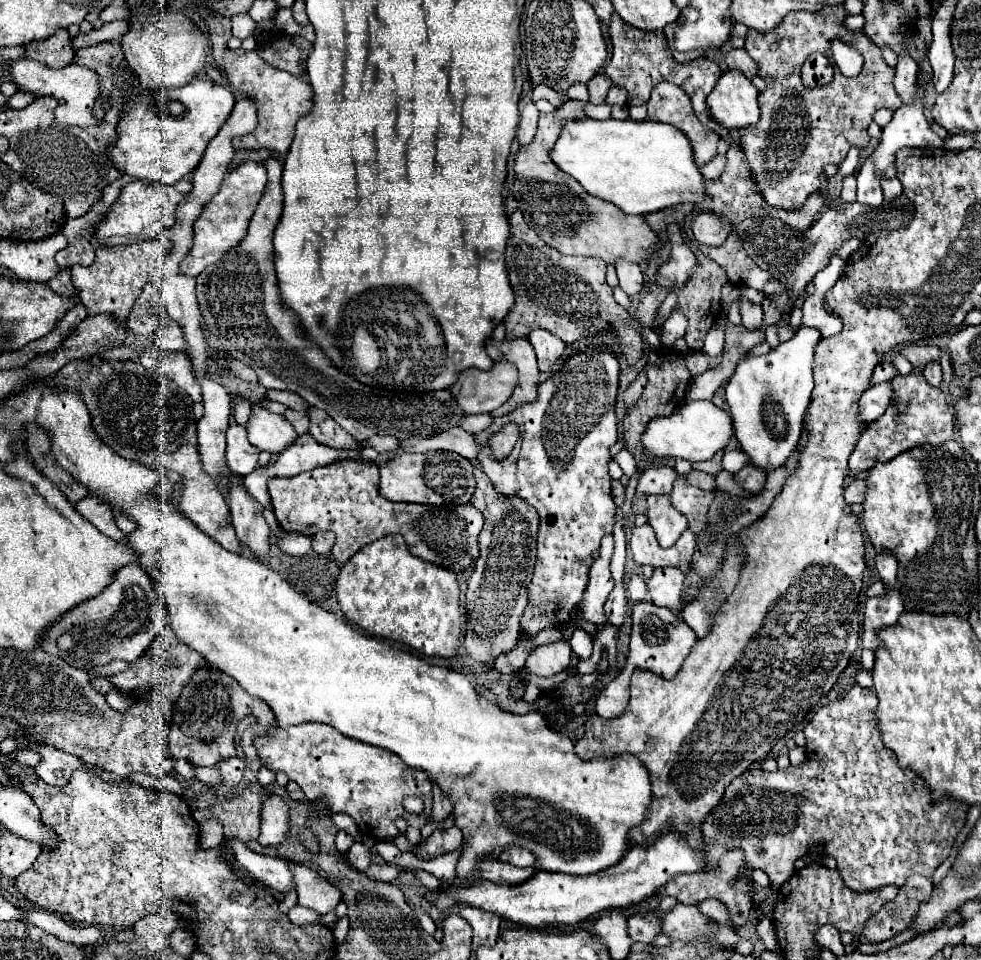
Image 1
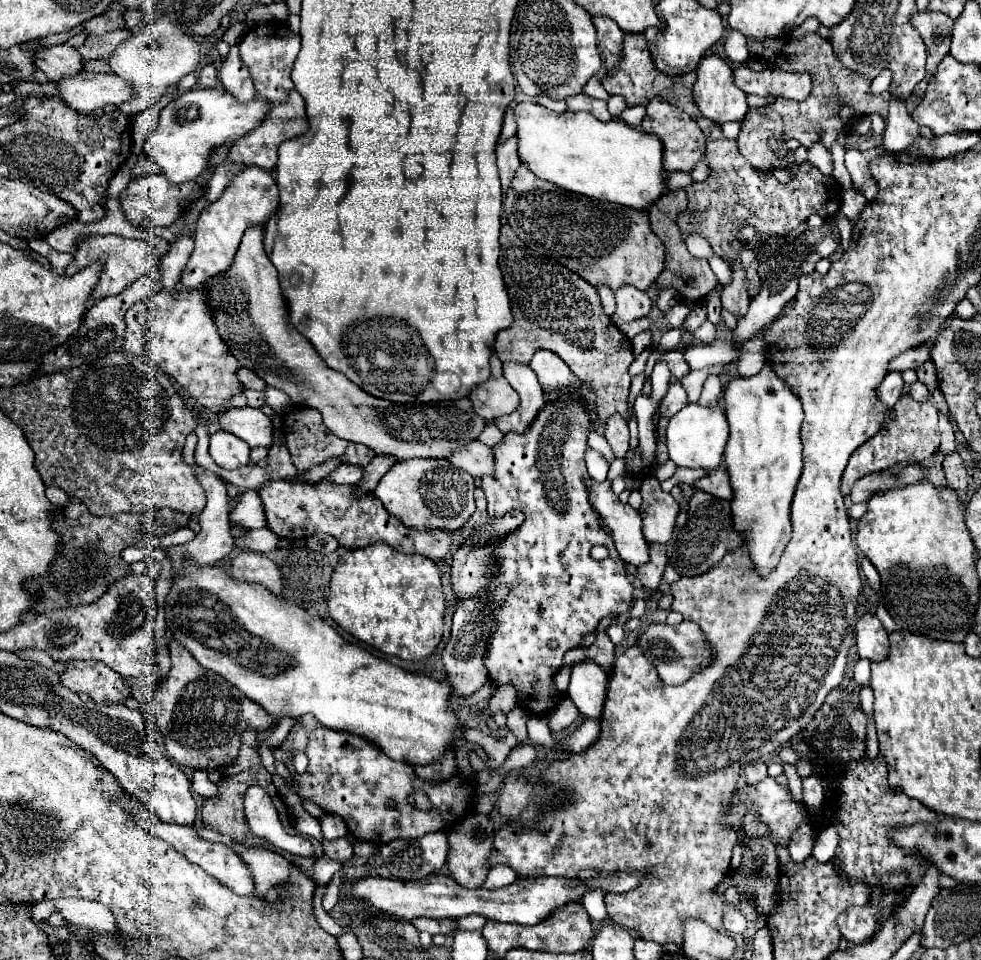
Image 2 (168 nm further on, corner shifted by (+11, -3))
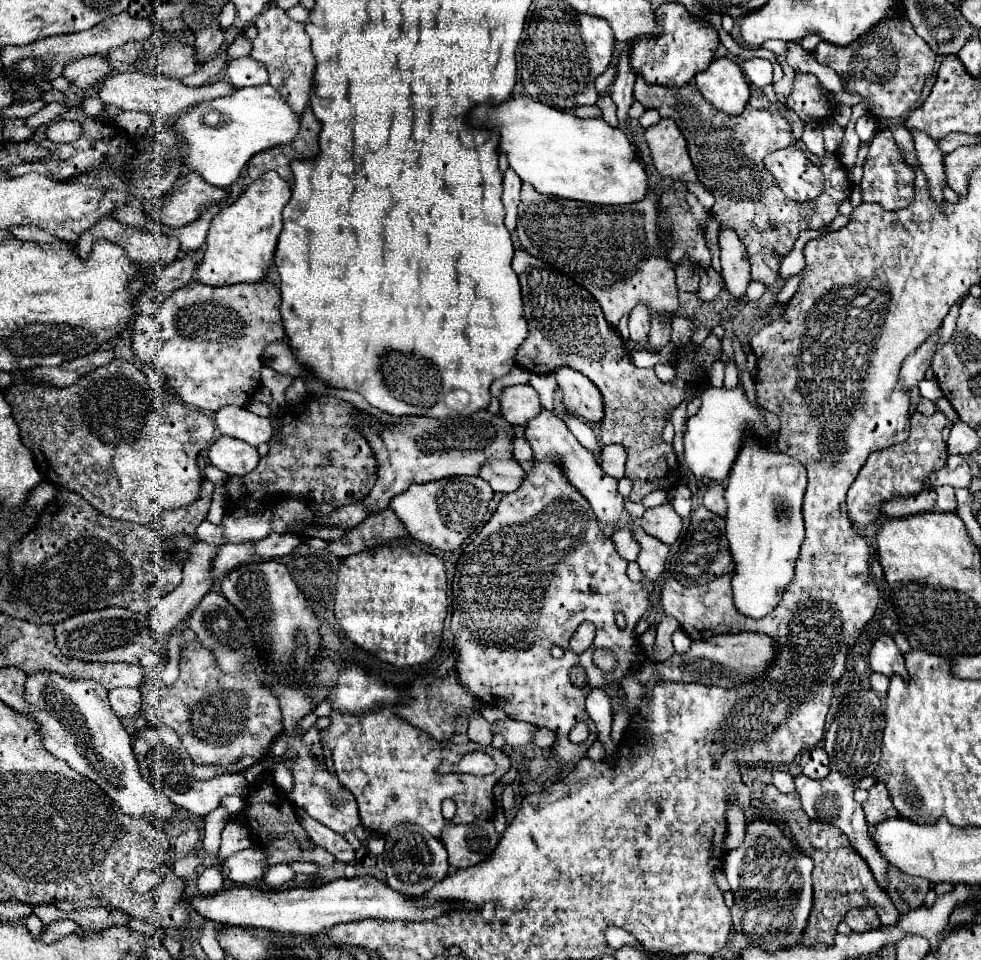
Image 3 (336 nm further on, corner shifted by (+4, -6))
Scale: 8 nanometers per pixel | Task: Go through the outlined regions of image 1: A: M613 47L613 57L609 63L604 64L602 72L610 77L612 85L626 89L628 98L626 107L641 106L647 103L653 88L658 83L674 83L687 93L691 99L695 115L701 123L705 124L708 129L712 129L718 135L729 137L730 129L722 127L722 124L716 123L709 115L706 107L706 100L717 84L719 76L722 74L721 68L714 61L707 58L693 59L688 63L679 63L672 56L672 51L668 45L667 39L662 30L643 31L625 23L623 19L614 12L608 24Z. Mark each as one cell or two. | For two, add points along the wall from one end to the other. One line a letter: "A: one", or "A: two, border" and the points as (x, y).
A: one

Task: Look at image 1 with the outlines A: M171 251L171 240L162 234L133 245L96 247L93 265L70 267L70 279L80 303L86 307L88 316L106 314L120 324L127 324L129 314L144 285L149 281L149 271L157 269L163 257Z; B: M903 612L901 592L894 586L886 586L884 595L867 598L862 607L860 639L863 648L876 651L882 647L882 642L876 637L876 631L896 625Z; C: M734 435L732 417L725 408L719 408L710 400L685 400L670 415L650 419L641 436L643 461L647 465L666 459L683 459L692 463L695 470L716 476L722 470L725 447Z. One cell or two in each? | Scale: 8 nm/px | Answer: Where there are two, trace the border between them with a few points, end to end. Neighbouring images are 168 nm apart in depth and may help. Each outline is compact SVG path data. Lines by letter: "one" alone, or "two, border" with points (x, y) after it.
A: one
B: one
C: two, border (724, 449), (720, 449), (711, 458), (696, 461), (692, 464)

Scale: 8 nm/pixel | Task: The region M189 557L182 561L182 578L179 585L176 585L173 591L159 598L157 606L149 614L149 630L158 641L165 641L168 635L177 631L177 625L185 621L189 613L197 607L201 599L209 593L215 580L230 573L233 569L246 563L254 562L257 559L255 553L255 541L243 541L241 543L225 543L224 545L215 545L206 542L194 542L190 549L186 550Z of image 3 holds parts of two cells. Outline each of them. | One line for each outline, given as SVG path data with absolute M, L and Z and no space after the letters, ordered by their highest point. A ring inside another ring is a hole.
M253 540L220 545L219 552L213 560L214 578L217 580L236 567L254 562L256 559L255 541Z
M201 541L198 543L194 542L191 548L186 550L189 557L182 561L183 579L173 591L159 598L157 606L154 606L154 609L149 614L149 630L158 641L165 641L168 635L177 631L179 628L175 629L175 627L179 625L179 621L181 621L182 625L189 613L197 607L201 599L209 593L209 589L213 587L215 583L213 560L217 556L219 549L219 545Z

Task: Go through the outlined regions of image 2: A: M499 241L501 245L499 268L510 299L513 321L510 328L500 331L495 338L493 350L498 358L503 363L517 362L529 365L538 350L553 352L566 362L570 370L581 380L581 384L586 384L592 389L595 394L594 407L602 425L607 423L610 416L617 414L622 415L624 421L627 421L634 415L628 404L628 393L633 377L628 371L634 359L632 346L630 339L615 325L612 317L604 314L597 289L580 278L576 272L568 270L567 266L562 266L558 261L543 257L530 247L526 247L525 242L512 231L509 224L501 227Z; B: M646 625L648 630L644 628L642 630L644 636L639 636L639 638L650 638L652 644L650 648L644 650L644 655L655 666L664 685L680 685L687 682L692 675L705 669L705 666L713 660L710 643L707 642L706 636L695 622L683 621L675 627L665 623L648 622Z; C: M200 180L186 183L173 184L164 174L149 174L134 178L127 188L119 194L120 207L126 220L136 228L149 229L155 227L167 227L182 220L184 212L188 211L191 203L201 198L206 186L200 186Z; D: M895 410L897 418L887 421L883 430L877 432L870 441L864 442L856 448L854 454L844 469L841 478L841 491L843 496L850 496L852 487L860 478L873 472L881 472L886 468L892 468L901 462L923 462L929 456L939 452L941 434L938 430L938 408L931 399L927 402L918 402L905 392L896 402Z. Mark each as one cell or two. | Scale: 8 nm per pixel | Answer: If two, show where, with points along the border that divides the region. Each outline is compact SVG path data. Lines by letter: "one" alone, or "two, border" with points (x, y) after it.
A: one
B: one
C: one
D: one

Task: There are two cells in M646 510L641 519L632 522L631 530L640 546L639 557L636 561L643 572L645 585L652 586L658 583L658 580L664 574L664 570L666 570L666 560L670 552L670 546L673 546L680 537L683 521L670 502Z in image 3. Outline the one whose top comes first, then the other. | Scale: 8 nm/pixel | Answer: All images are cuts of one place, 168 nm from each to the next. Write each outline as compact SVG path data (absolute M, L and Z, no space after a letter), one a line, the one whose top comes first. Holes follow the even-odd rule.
M670 502L647 508L638 525L645 533L659 539L665 545L673 546L682 531L682 518L679 517Z
M637 521L632 522L631 530L640 546L639 557L636 561L643 572L645 585L652 586L658 583L658 580L664 574L664 570L666 570L670 546L645 533Z

